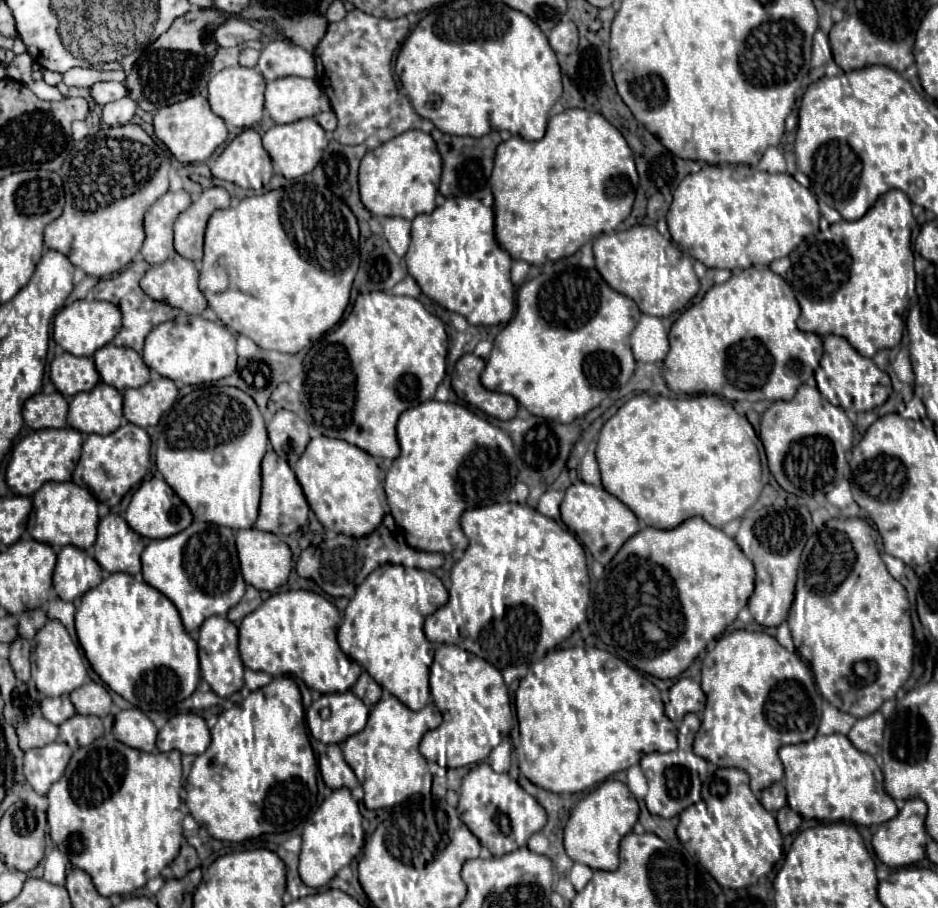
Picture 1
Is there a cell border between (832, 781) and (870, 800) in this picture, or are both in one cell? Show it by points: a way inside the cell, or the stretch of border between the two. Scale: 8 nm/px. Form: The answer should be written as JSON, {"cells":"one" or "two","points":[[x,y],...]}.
{"cells":"one","points":[[839,802]]}

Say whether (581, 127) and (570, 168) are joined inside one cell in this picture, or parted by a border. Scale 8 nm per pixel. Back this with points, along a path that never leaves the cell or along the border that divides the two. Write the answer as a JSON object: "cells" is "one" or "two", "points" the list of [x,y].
{"cells":"one","points":[[573,125]]}

